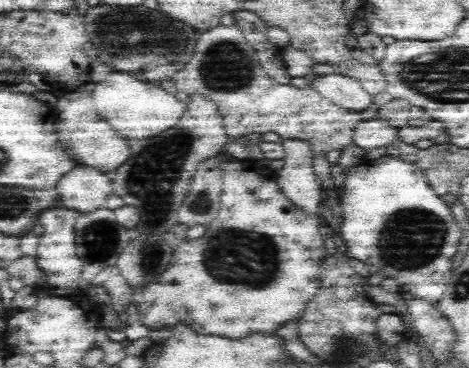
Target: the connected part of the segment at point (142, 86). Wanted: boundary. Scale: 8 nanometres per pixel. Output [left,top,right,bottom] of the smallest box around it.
[92,74,186,140]

